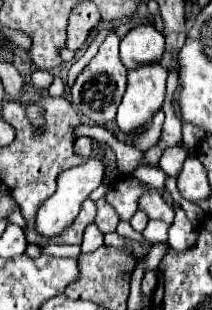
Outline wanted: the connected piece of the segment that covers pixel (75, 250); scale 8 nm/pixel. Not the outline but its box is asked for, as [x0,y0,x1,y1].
[43,245,81,257]

